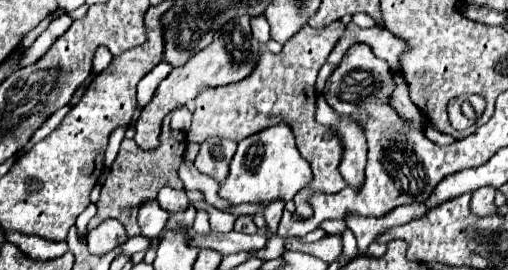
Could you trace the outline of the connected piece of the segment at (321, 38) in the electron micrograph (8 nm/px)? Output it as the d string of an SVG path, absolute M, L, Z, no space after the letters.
M332 22L320 30L304 26L284 44L280 54L272 54L268 50L262 52L260 62L254 68L252 76L236 84L202 90L194 100L196 110L192 116L192 124L186 130L188 142L200 144L208 136L220 136L240 142L246 136L270 128L272 124L280 122L288 124L294 132L296 146L302 158L310 162L314 174L314 180L294 196L296 212L306 218L312 216L312 206L306 202L310 194L314 194L316 190L324 190L326 194L336 194L342 188L346 188L346 182L338 172L342 160L342 140L334 130L320 125L315 120L316 76L336 44L336 34L342 34L342 22Z

